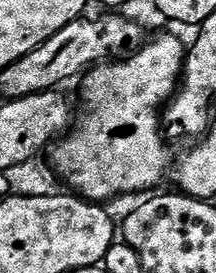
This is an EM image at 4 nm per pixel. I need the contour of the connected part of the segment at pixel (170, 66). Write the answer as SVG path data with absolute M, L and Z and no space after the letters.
M159 35L155 40L144 42L143 46L135 52L134 55L128 55L127 58L118 61L104 61L91 68L82 76L83 82L83 116L78 116L77 122L72 126L66 135L62 136L50 148L49 163L54 168L55 174L65 184L68 183L70 190L74 194L92 201L110 201L120 195L133 194L135 192L151 193L156 190L155 187L167 175L167 170L171 167L171 151L168 140L165 138L164 132L161 130L161 112L164 110L165 104L174 96L177 88L181 83L183 74L183 61L185 58L185 43L178 39L175 35Z

